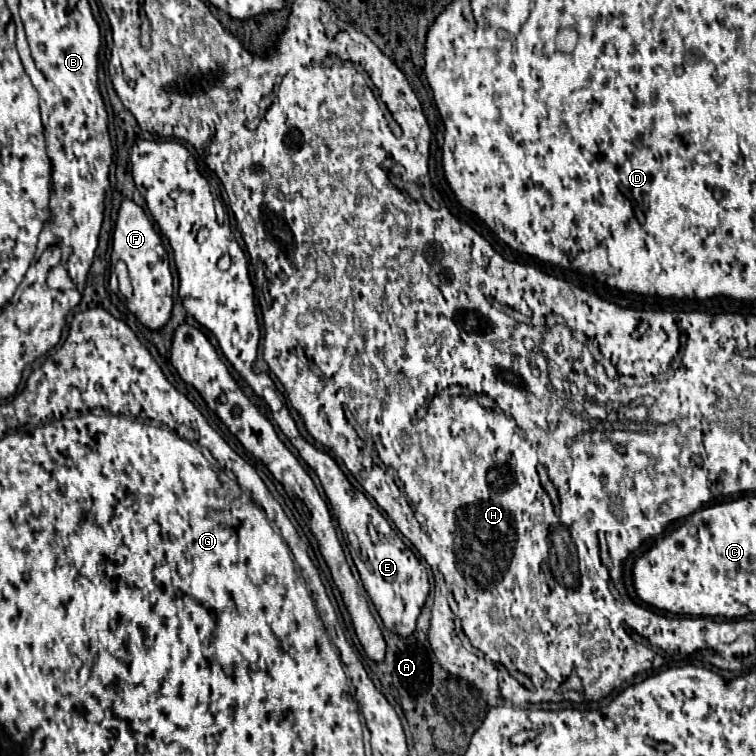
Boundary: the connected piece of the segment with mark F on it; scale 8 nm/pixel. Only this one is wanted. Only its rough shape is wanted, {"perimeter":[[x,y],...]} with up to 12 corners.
{"perimeter":[[122,199],[112,263],[128,265],[128,309],[148,329],[172,313],[172,273],[153,222]]}

